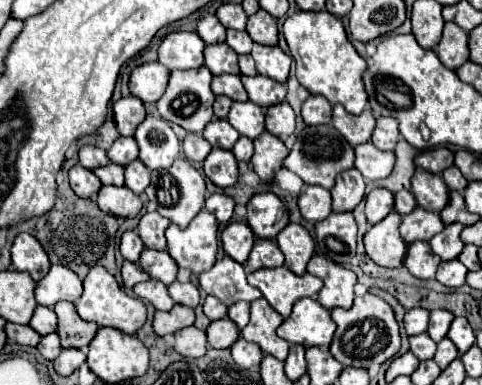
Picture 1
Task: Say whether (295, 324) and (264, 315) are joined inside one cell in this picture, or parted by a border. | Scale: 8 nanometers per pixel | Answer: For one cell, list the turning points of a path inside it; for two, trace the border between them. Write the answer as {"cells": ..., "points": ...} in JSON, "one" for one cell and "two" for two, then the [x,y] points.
{"cells":"two","points":[[284,319],[283,323],[279,326],[279,328],[277,328],[276,333],[279,338],[286,340],[287,342],[289,342],[290,345]]}

